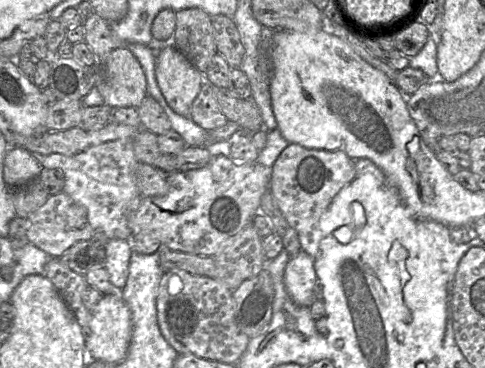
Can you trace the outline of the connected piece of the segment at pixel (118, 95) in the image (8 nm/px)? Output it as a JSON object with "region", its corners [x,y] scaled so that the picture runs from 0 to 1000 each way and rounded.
{"region":[[[245,128],[204,163],[196,236],[214,285],[231,296],[285,293],[305,258],[297,190],[260,128]]]}

